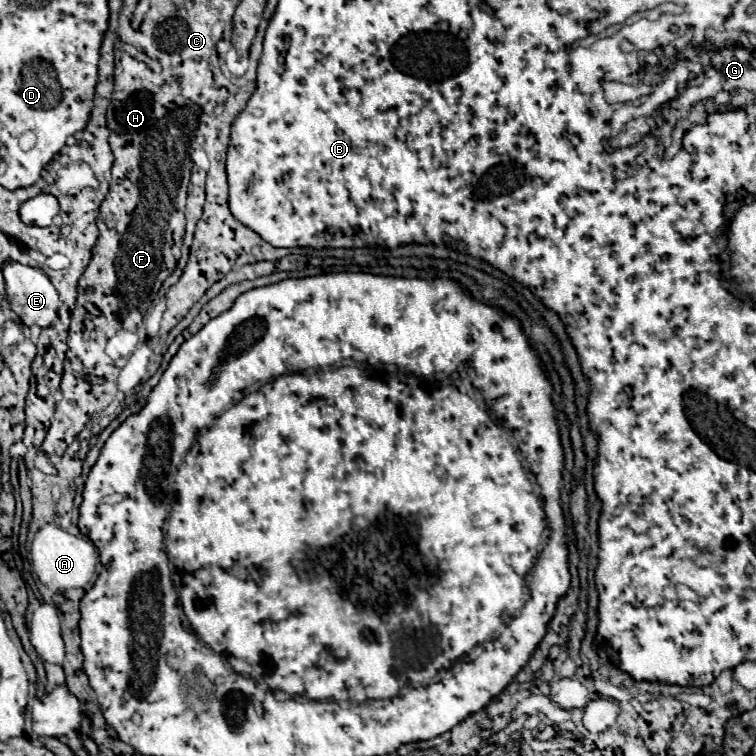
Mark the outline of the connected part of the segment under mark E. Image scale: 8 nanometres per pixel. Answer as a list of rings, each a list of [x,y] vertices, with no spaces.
[[[6,263],[4,265],[4,279],[6,279],[6,293],[12,309],[22,319],[24,325],[32,327],[38,325],[42,329],[52,327],[58,323],[58,291],[50,283],[50,279],[34,267],[26,267],[20,263]]]

